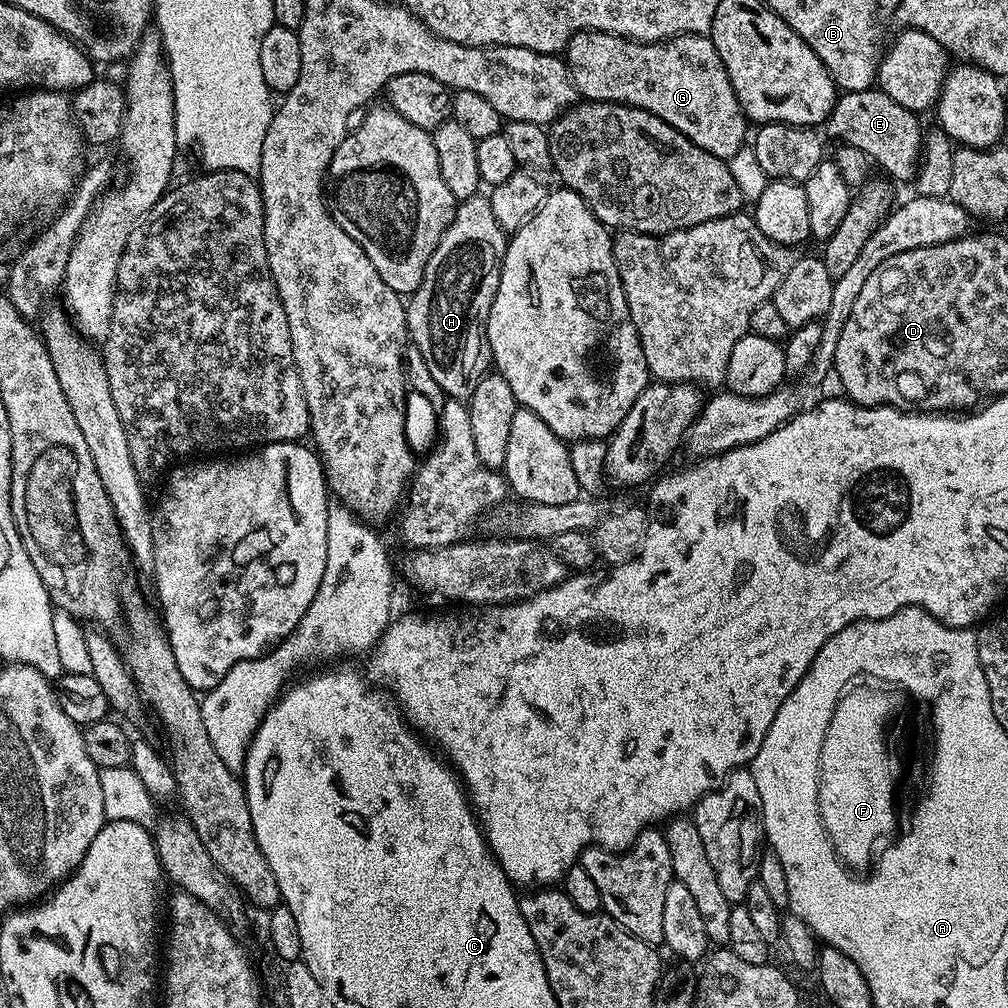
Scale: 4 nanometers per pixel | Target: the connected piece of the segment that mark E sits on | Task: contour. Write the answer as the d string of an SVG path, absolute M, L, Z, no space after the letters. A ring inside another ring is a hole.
M873 86L857 92L844 92L837 99L832 113L826 121L827 135L840 144L858 146L868 155L873 165L884 170L883 175L896 180L915 181L916 171L921 164L921 148L924 146L925 129L920 129L921 117L898 106L894 98Z

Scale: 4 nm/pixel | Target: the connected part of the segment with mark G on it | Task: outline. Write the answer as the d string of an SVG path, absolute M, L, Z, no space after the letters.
M579 32L570 38L566 63L584 100L608 100L646 110L725 162L745 147L750 121L707 35L675 36L658 44L641 44L609 32Z

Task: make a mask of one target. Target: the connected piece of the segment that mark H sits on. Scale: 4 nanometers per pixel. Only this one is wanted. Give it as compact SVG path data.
M477 194L459 201L450 226L426 266L422 282L407 301L411 347L426 358L434 382L438 382L445 397L453 400L470 399L478 382L490 371L492 351L486 326L498 290L505 247L506 233L494 220L487 195Z

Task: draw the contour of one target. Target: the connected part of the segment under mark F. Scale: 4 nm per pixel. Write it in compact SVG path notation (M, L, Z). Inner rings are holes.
M880 693L852 694L840 706L824 746L824 817L820 821L837 857L853 870L867 869L873 863L876 843L883 836L891 837L898 828L898 821L892 817L889 796L894 766L888 766L888 758L882 746L882 724L890 707L888 697L880 696Z

